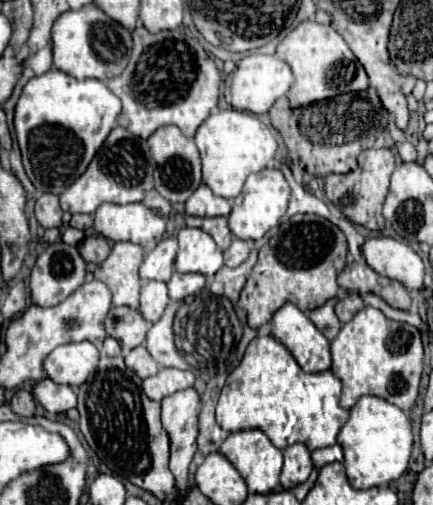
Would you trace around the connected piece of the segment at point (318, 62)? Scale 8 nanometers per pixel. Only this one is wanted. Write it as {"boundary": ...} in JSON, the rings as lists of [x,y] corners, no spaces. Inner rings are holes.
{"boundary":[[[309,20],[297,24],[277,46],[277,58],[285,60],[295,76],[295,84],[287,94],[291,108],[307,106],[311,102],[319,102],[335,94],[359,92],[369,88],[367,72],[363,70],[363,66],[359,64],[359,60],[343,40],[343,36],[335,32],[331,26],[323,26]],[[355,64],[357,64],[357,74],[355,74]]]}

